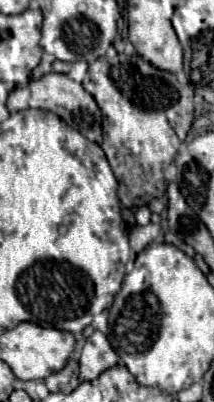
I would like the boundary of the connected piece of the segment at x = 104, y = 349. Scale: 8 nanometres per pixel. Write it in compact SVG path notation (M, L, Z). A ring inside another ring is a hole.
M95 331L91 337L87 337L79 363L81 363L79 367L81 381L91 381L91 379L97 379L103 371L119 365L119 357L109 347L107 337L101 331Z

